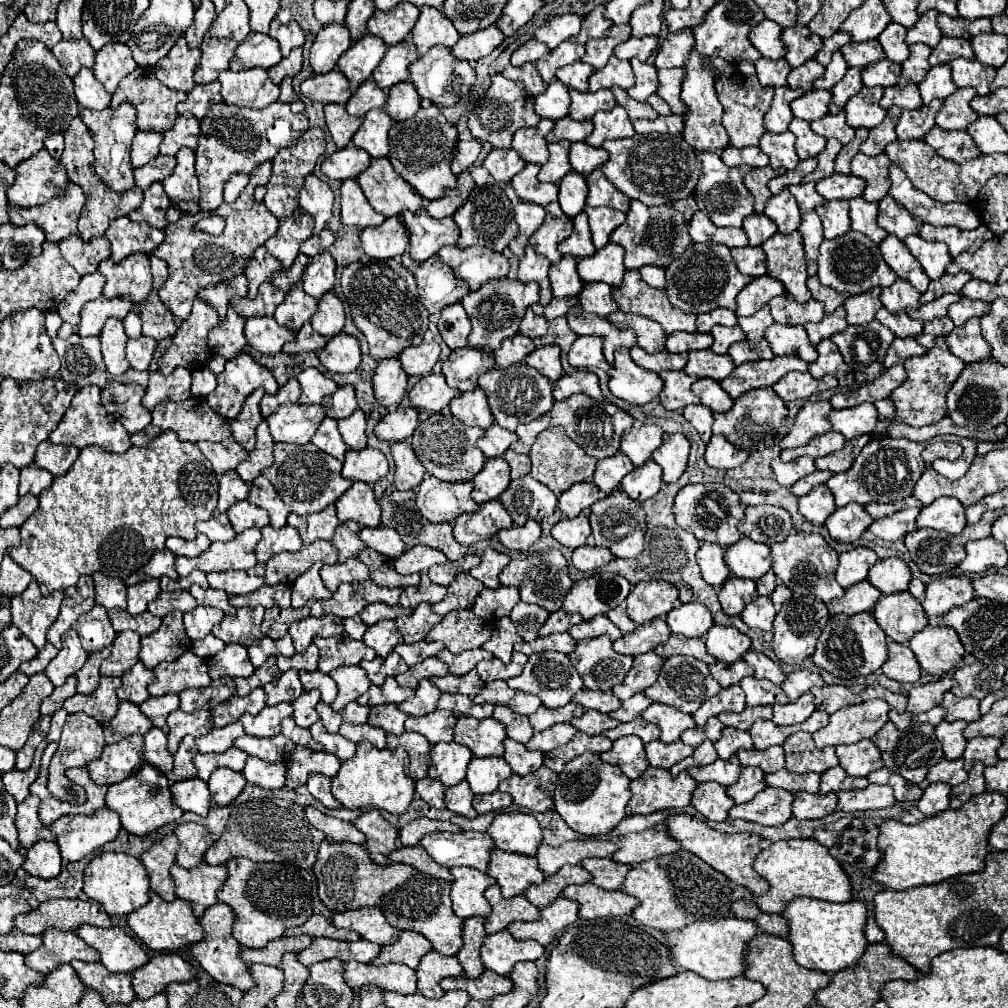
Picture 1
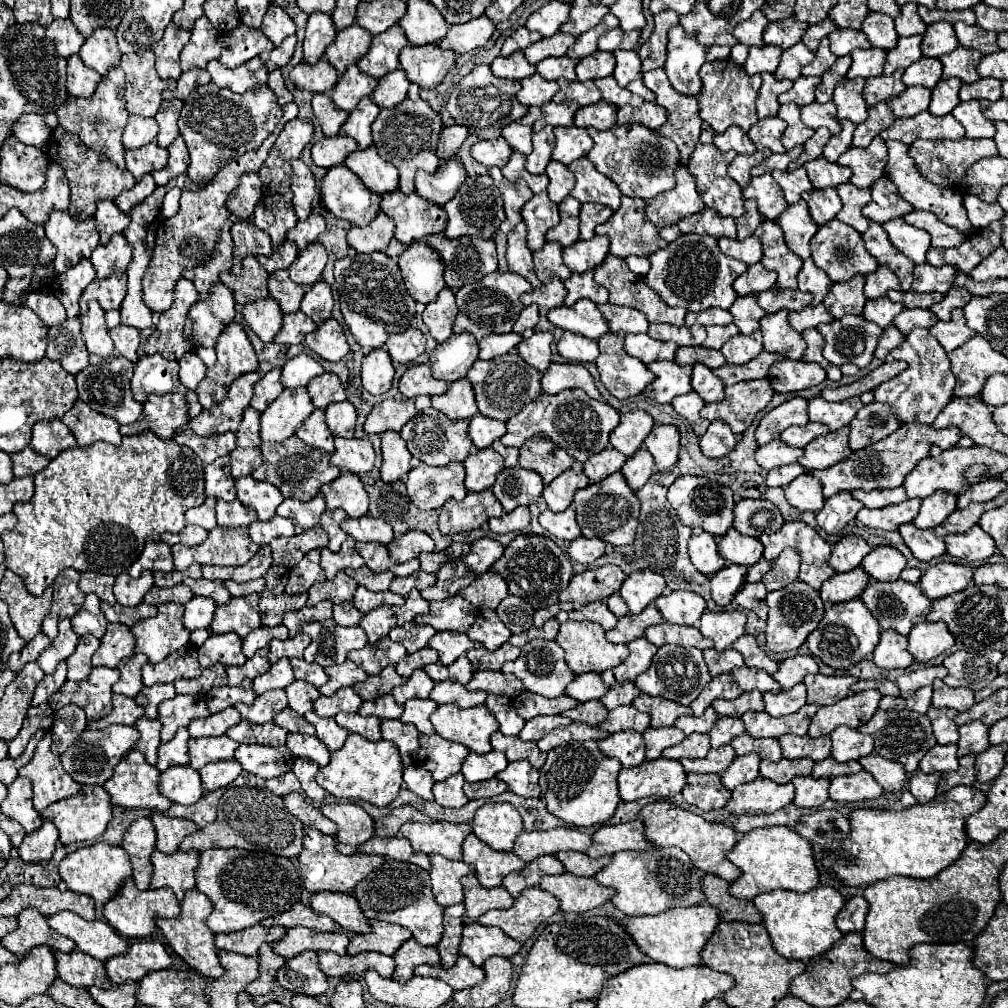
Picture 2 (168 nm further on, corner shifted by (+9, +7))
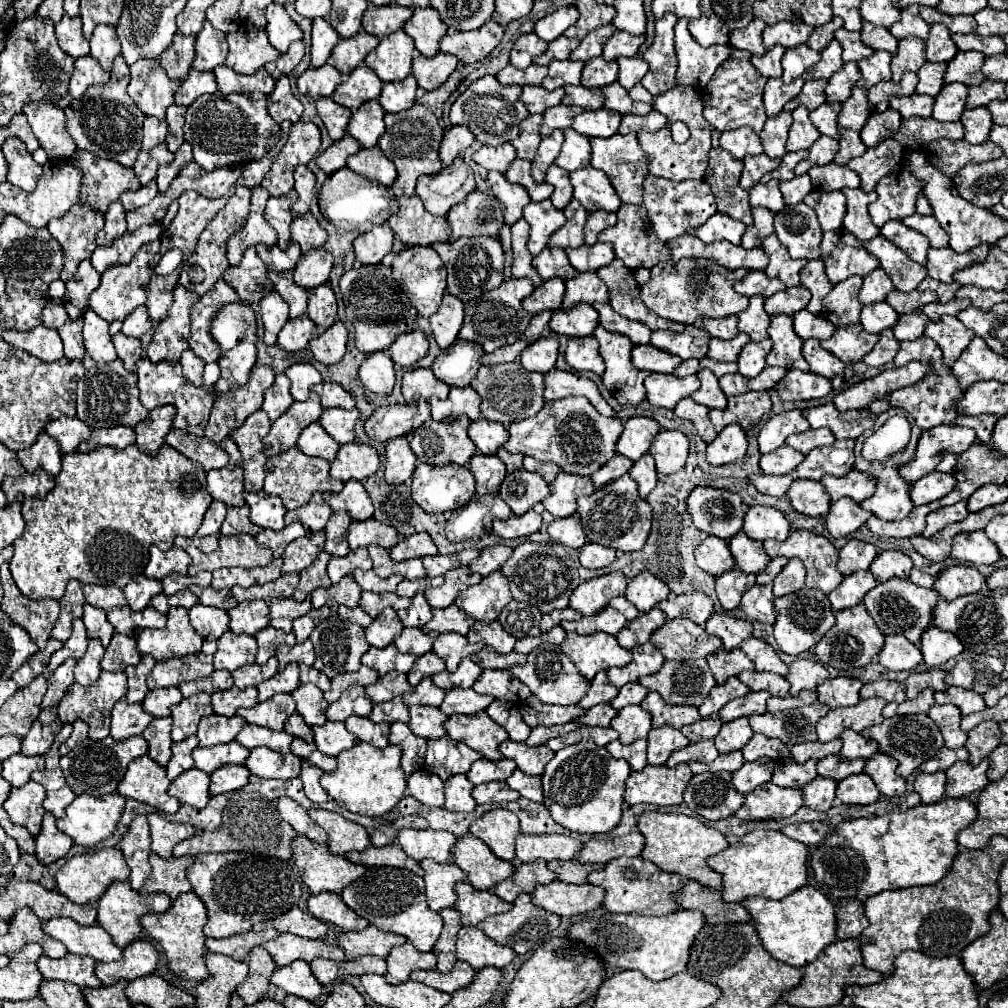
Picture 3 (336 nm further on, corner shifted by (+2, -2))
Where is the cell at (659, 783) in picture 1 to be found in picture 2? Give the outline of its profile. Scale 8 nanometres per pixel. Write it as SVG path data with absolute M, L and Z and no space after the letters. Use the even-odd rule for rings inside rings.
M659 757L655 761L643 761L641 765L619 771L619 795L623 801L637 801L641 797L651 797L651 795L659 797L659 799L669 799L669 797L681 793L681 789L687 783L685 777L687 775L679 761L667 761L663 757Z

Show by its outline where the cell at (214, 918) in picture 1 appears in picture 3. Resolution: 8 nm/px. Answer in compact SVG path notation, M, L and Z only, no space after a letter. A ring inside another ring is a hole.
M194 892L182 894L176 900L172 900L170 908L162 914L156 912L148 912L140 918L140 926L146 930L146 934L156 940L166 956L166 964L168 968L186 980L200 982L209 976L204 964L204 932L202 932L202 924L206 922L206 908L202 904L202 900L198 896L194 896Z

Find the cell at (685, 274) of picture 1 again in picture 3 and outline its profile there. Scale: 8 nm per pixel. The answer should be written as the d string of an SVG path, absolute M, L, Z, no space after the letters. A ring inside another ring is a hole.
M680 260L680 264L658 264L650 272L650 280L640 288L640 298L662 318L692 324L696 318L724 318L740 314L748 306L748 296L736 294L734 290L734 282L748 274L744 268L728 270L720 264L704 264L704 260Z

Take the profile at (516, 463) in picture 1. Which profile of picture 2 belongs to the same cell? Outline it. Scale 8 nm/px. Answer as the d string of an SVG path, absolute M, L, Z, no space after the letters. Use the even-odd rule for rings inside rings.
M495 441L491 447L505 459L505 467L517 467L517 463L519 463L519 449L517 447L505 447L501 441Z

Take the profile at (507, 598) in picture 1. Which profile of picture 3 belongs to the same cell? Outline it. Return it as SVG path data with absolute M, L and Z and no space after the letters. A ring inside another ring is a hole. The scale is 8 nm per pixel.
M496 570L490 576L482 578L476 586L460 592L460 596L456 598L456 606L480 622L492 622L510 600L512 594L508 588L508 580L500 570Z

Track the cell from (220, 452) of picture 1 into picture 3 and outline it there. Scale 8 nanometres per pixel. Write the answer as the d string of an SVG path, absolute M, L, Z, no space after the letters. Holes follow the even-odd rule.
M170 430L164 442L182 452L188 460L202 464L206 472L224 468L228 464L228 454L208 438L196 438L184 430Z

